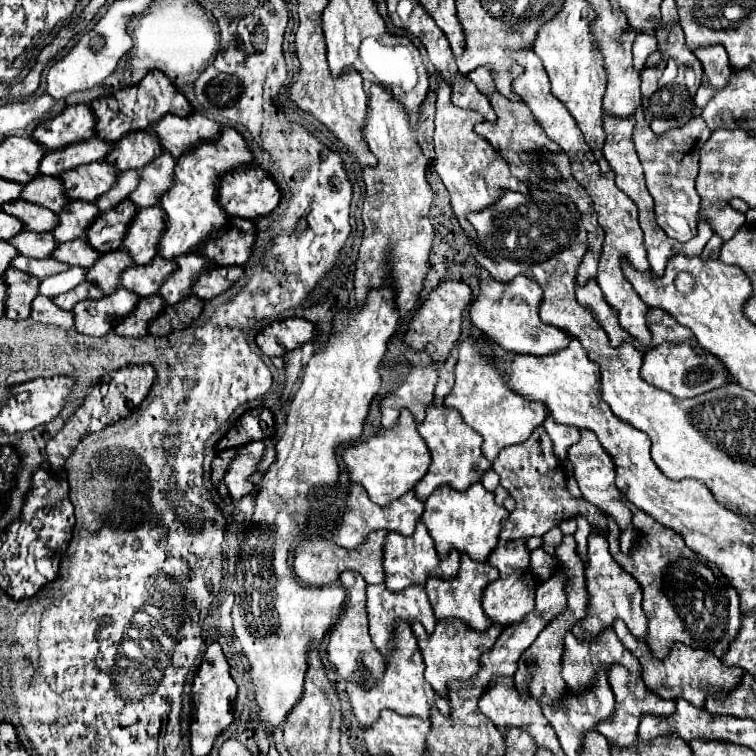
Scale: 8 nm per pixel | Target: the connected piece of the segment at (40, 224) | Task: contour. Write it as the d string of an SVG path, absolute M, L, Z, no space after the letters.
M14 200L2 206L4 212L10 212L12 216L16 216L18 220L24 222L26 230L32 232L46 232L46 230L54 230L54 224L58 224L58 214L50 212L48 208L30 204L26 200Z

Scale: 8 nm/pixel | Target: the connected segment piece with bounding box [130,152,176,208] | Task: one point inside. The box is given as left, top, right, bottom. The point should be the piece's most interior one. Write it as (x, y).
(156, 178)

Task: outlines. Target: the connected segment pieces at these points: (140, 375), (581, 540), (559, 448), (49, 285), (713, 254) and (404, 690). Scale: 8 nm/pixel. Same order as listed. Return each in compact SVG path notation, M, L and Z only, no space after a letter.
M150 364L144 366L126 366L110 376L106 376L106 390L110 384L126 384L126 396L124 400L132 400L136 406L142 404L142 400L148 396L152 384L156 380L156 370Z
M582 516L576 518L576 524L578 524L578 530L576 530L576 534L574 534L576 552L578 552L578 556L582 558L582 562L586 564L586 538L590 536L592 528L590 528L590 524L586 522L586 518L582 518Z
M550 414L546 416L544 424L542 424L554 444L554 454L560 458L560 462L566 462L566 454L568 454L568 448L572 444L578 442L578 436L580 436L580 430L574 428L574 426L564 426L564 424L558 424L554 420L550 420Z
M72 266L70 270L66 272L60 272L56 276L50 276L46 280L42 280L40 284L40 294L42 296L48 296L48 298L54 298L58 294L50 294L50 292L60 292L60 294L66 294L70 292L72 288L76 288L78 284L82 284L86 280L86 270L84 268L78 268L78 266Z
M712 234L712 238L708 240L708 244L704 246L704 250L702 250L700 258L702 258L702 260L714 260L714 258L718 258L722 242L724 242L724 240L722 240L718 234Z
M400 620L398 626L396 626L394 642L396 642L394 652L392 652L392 656L386 664L384 678L378 684L374 684L374 682L368 682L368 684L348 682L348 686L346 686L352 710L354 710L356 718L360 720L360 724L362 726L374 724L384 708L390 708L390 710L398 712L400 716L418 716L422 720L430 720L430 710L436 706L444 716L450 718L448 700L434 694L430 684L426 684L426 680L424 680L424 662L422 662L422 656L418 652L418 644L414 640L414 634L412 634L410 626L404 620Z

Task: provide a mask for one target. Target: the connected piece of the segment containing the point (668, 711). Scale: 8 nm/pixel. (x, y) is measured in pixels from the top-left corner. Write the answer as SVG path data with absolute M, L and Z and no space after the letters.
M612 666L608 670L608 682L610 682L610 688L612 688L612 692L616 696L616 708L614 708L614 718L612 720L602 720L598 724L598 732L602 736L606 736L606 740L612 746L616 746L616 748L628 748L630 744L634 744L634 740L638 740L638 724L640 724L644 714L672 716L672 712L676 710L676 702L674 700L662 700L660 696L654 696L646 688L646 684L642 682L640 676L630 674L622 666Z

